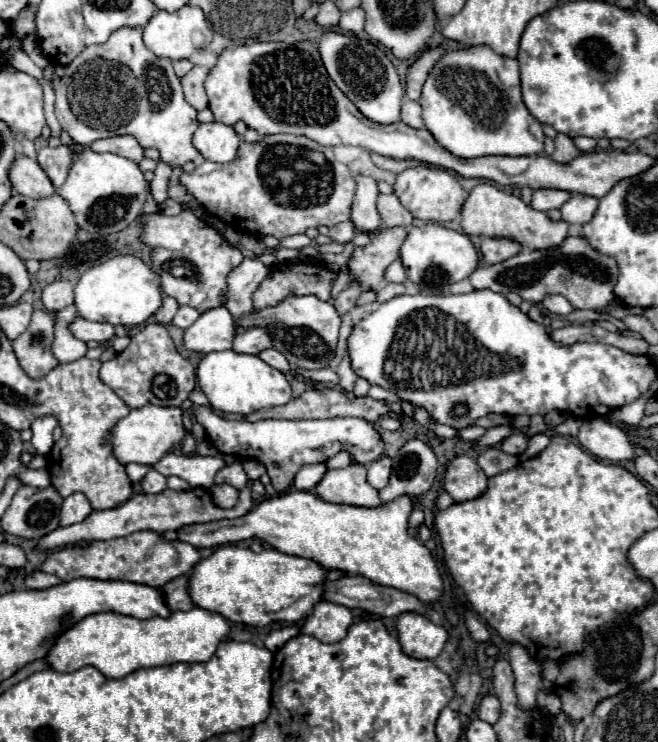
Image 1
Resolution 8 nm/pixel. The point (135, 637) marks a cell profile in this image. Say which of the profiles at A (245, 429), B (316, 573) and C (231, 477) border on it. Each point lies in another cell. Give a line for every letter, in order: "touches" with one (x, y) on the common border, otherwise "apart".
A: apart
B: touches (215, 613)
C: apart

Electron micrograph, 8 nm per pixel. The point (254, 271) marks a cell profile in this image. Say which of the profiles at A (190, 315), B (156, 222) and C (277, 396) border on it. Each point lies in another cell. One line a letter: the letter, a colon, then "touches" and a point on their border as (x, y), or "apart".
A: apart
B: touches (226, 277)
C: apart

